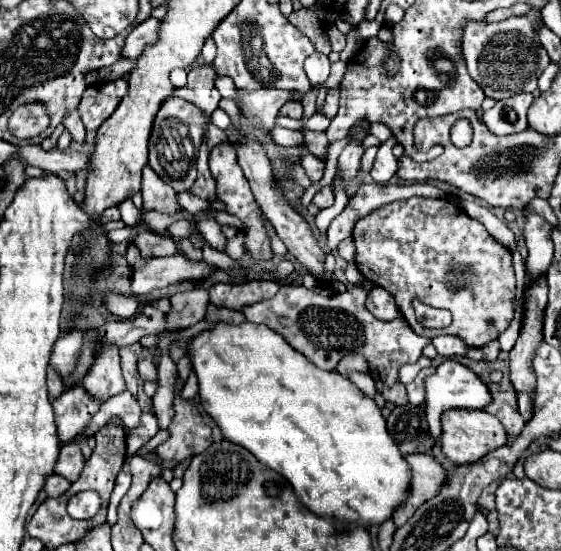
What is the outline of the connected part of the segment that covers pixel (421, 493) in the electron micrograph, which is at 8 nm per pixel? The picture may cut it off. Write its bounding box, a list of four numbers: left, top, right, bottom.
[393,454,447,528]

